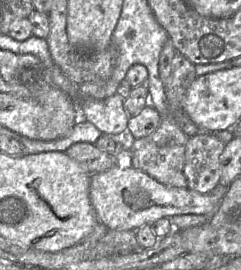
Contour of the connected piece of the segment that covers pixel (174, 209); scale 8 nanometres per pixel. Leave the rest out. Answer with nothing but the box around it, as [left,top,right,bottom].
[90,164,219,231]

